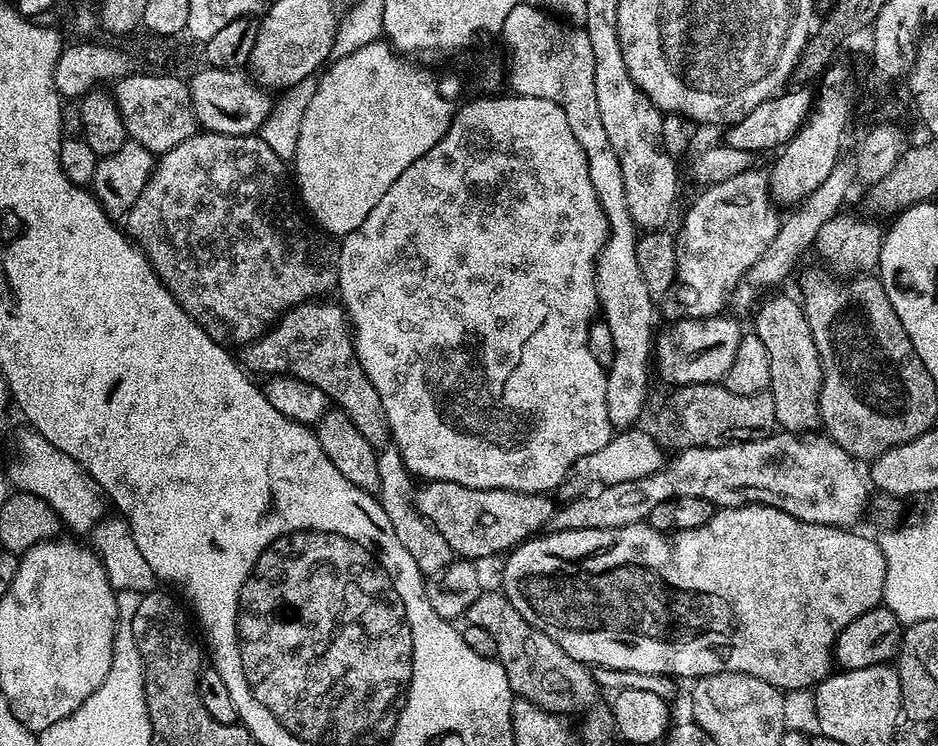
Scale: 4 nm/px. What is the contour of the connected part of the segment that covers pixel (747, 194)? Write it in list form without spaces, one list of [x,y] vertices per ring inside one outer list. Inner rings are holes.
[[[753,166],[747,168],[745,172],[740,174],[734,174],[734,178],[726,178],[726,182],[718,182],[717,184],[709,184],[703,189],[704,192],[692,205],[688,208],[688,213],[684,216],[684,225],[681,226],[680,232],[676,236],[676,278],[678,283],[673,287],[670,296],[671,299],[676,299],[676,308],[680,311],[681,317],[687,318],[693,316],[694,318],[702,318],[703,316],[718,316],[725,311],[724,303],[730,300],[733,292],[736,289],[736,284],[742,280],[750,266],[754,265],[754,262],[758,258],[762,257],[765,253],[766,246],[770,245],[770,242],[774,240],[774,236],[778,234],[781,224],[781,213],[778,211],[777,205],[772,199],[772,193],[770,191],[770,176],[767,171],[759,172],[759,167]]]

